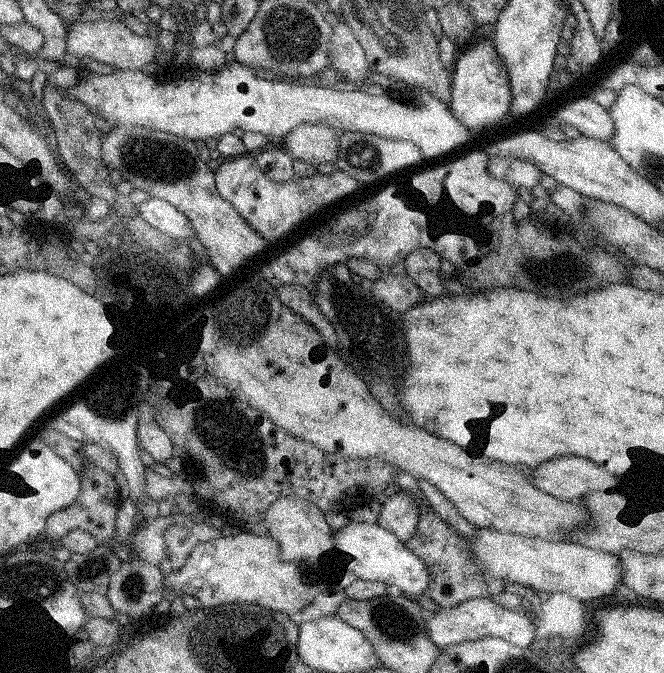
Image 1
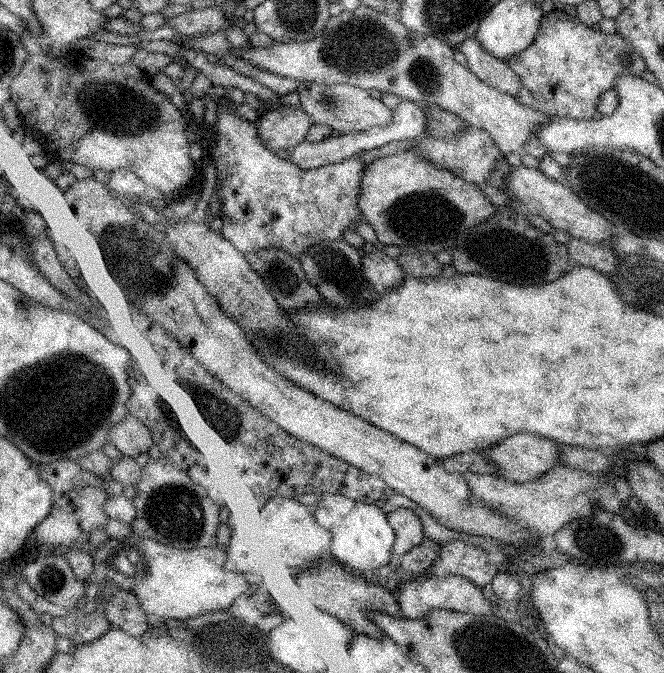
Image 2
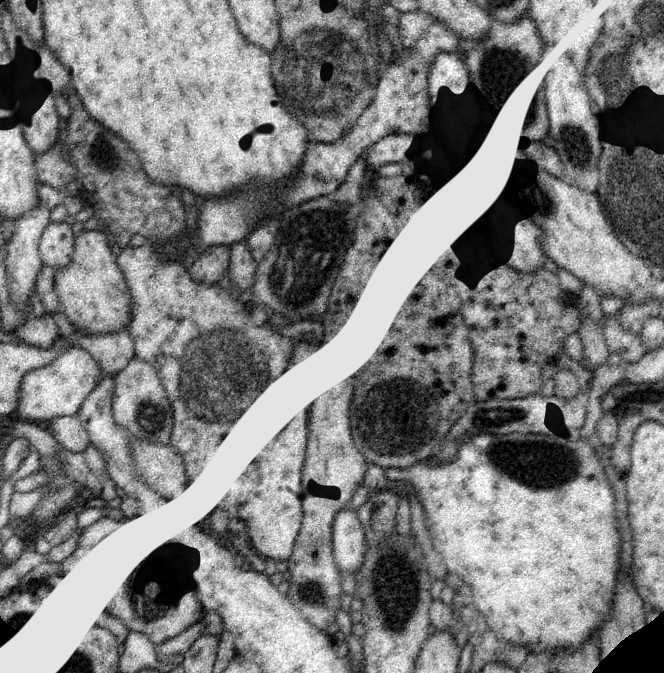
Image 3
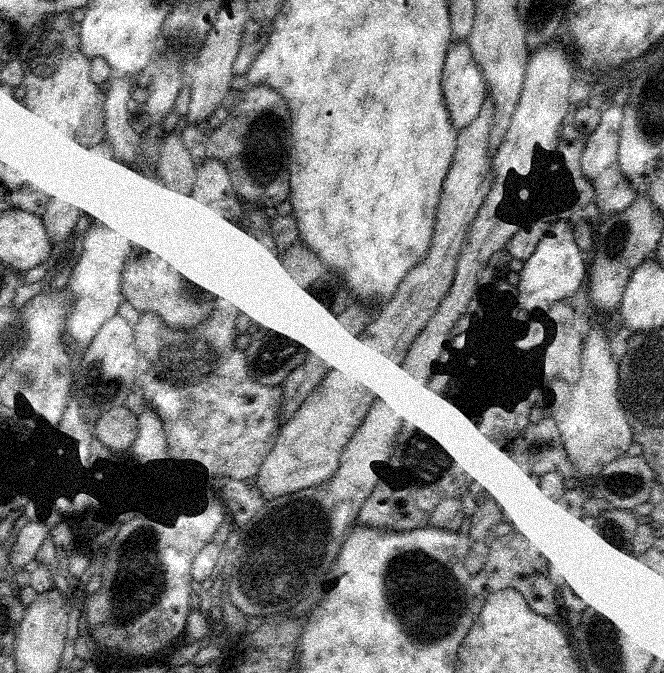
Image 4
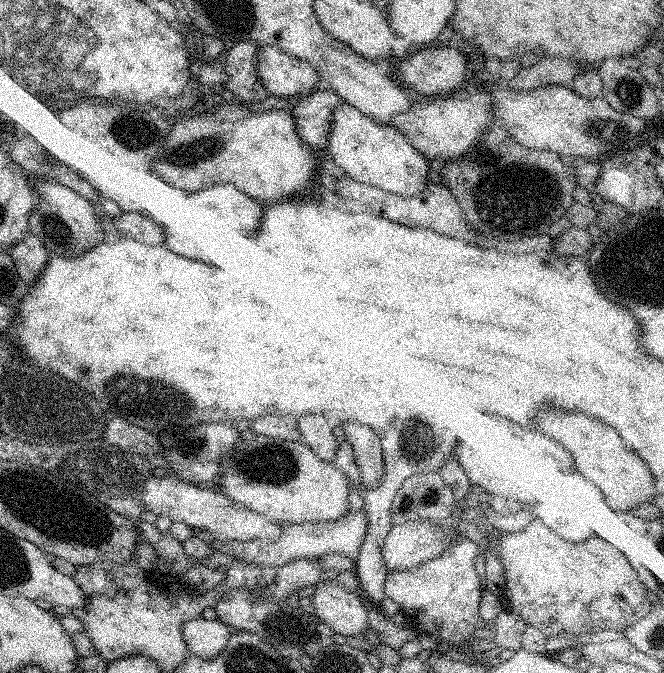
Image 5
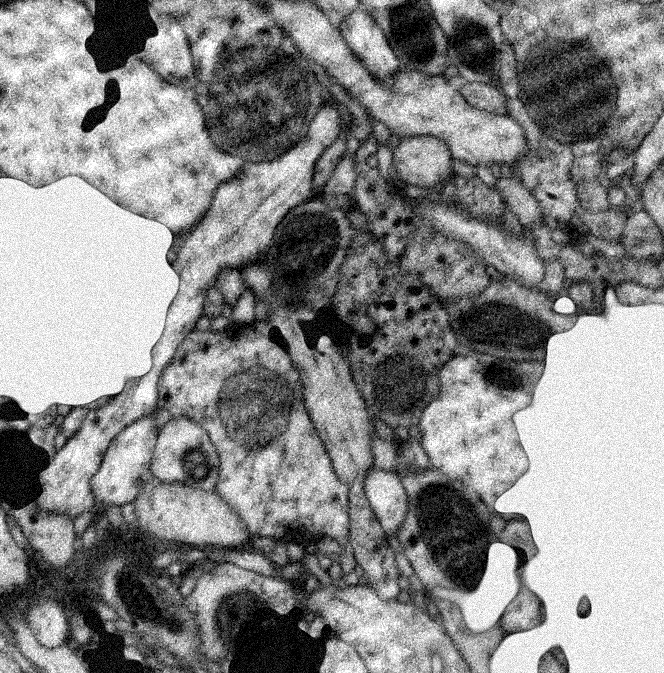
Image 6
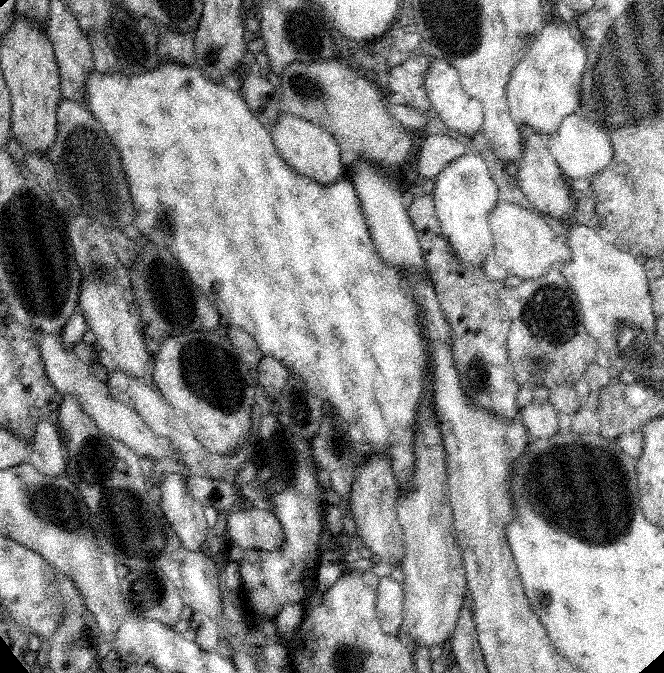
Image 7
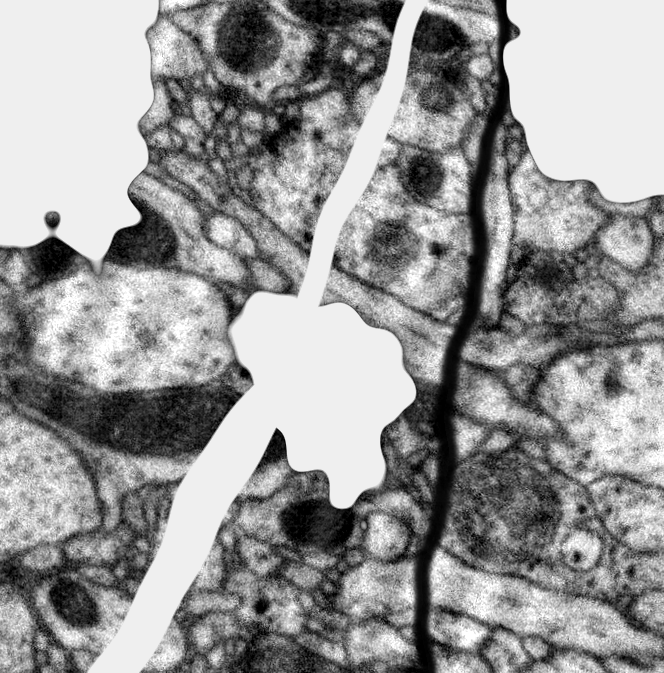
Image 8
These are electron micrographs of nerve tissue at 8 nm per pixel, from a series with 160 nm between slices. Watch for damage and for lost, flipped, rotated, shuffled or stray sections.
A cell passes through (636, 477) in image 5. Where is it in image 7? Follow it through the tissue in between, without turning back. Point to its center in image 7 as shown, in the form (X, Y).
(433, 580)

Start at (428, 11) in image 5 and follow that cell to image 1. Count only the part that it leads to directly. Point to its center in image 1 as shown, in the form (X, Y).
(333, 645)

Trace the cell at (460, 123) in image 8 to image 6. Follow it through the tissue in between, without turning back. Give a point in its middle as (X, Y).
(186, 514)

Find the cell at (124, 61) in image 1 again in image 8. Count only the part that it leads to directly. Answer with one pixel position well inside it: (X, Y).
(163, 48)

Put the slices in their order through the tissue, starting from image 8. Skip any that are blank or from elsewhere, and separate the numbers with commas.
8, 6, 3, 1, 4, 2, 7, 5

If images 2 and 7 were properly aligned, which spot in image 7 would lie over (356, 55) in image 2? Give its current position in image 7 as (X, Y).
(136, 526)

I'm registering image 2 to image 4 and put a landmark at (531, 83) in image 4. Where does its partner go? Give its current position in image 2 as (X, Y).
(552, 536)

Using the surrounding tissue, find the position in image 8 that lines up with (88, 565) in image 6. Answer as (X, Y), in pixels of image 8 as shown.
(460, 23)

